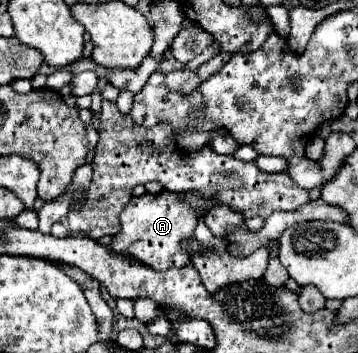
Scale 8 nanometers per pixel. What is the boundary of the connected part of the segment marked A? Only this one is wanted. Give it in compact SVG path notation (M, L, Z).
M168 191L162 193L144 193L140 197L132 197L130 203L120 213L122 231L114 237L114 243L110 245L112 251L128 253L136 261L150 265L152 269L172 269L172 267L184 267L190 265L190 253L184 251L184 241L194 235L194 229L198 225L198 219L208 213L212 205L218 205L220 199L216 195L204 197L198 191Z

